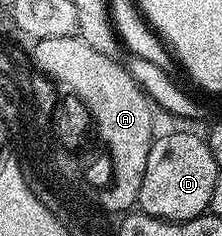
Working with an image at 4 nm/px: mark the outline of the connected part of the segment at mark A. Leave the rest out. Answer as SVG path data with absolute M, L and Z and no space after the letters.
M47 37L36 40L32 46L31 60L34 67L53 83L63 81L68 89L76 89L93 107L101 131L113 150L113 159L116 160L117 181L105 195L105 204L108 204L111 213L128 212L139 197L139 185L143 185L143 169L147 169L147 153L151 153L155 138L154 104L137 83L134 72L116 63L118 60L114 56L99 53L99 49L91 49L87 41L79 41L75 37Z

